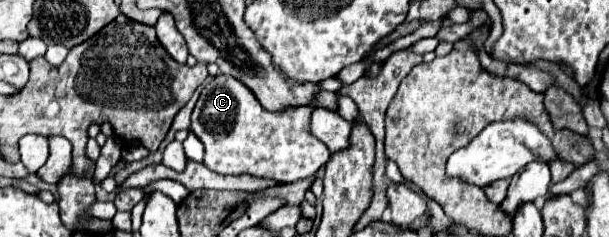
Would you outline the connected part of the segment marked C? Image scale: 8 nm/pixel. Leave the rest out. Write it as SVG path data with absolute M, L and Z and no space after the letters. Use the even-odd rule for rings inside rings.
M218 74L204 84L192 112L190 130L204 144L204 166L218 174L250 174L276 182L312 176L330 158L326 146L310 134L310 106L266 112L256 96L236 78Z

